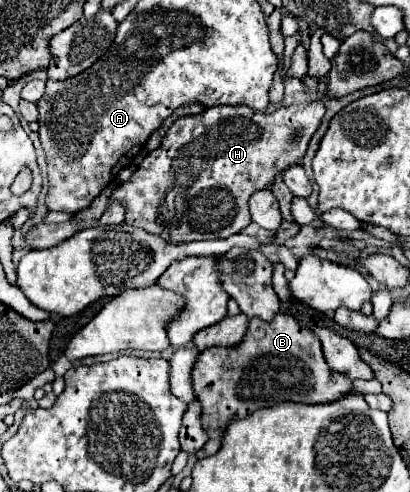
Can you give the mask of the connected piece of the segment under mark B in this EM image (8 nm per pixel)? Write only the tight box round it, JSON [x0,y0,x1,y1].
[192,312,352,458]

